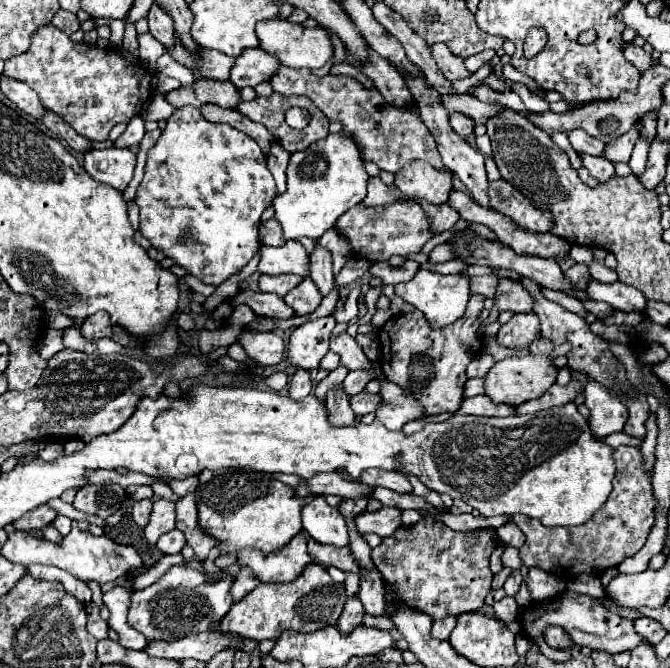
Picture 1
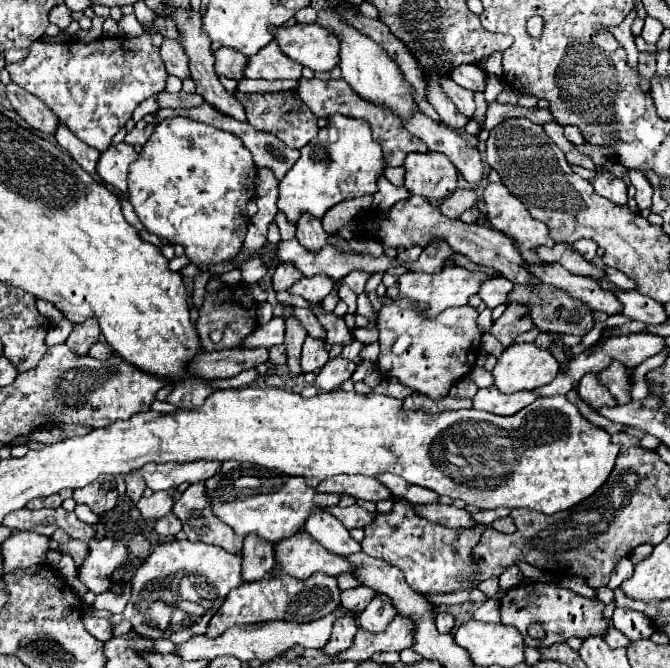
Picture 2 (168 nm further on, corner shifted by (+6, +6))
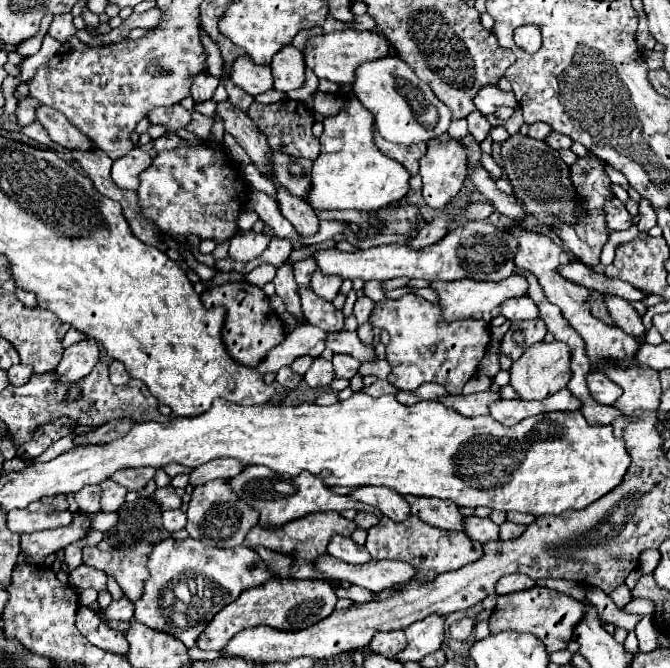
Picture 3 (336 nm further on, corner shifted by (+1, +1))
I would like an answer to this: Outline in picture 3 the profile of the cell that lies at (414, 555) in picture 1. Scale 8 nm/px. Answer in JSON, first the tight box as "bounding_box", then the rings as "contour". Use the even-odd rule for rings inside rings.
{"bounding_box":[365,516,483,582],"contour":[[[381,516],[379,524],[369,530],[365,548],[373,560],[401,560],[413,564],[417,568],[415,580],[419,582],[433,580],[433,576],[447,570],[463,568],[467,562],[475,562],[483,556],[483,546],[473,542],[465,532],[445,532],[425,524],[423,520],[417,520],[417,516],[409,516],[401,524]]]}

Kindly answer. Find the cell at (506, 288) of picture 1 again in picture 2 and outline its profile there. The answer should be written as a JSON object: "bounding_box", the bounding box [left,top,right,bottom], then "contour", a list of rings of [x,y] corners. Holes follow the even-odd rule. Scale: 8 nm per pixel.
{"bounding_box":[508,283,594,337],"contour":[[[536,283],[536,287],[534,285],[514,285],[514,289],[508,293],[508,301],[532,307],[532,317],[540,331],[572,333],[572,335],[584,337],[594,325],[592,309],[588,305],[572,299],[568,293],[564,293],[552,285],[544,285],[544,283]]]}

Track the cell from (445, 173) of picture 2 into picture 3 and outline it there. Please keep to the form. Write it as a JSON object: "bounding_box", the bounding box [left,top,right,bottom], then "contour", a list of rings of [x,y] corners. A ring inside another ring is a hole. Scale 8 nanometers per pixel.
{"bounding_box":[419,140,469,208],"contour":[[[429,140],[427,142],[427,152],[425,156],[419,160],[421,164],[421,178],[423,178],[423,200],[431,206],[431,208],[445,208],[461,190],[465,178],[467,178],[467,164],[469,164],[469,156],[467,156],[467,148],[463,144],[463,140]]]}

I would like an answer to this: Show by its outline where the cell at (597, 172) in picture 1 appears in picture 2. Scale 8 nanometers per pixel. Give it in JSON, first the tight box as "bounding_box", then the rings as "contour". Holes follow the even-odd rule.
{"bounding_box":[592,167,628,205],"contour":[[[606,167],[596,169],[596,177],[592,181],[598,195],[604,195],[606,199],[612,199],[614,203],[624,205],[628,201],[628,187],[622,179],[614,177]]]}

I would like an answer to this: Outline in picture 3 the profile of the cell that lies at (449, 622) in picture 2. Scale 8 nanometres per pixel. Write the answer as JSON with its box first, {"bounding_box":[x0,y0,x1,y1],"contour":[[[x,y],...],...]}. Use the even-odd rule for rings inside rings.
{"bounding_box":[449,618,475,640],"contour":[[[463,618],[463,620],[453,622],[453,624],[449,626],[449,634],[451,634],[451,638],[455,638],[455,640],[465,640],[465,638],[473,632],[473,626],[475,626],[475,620],[473,620],[473,618]]]}

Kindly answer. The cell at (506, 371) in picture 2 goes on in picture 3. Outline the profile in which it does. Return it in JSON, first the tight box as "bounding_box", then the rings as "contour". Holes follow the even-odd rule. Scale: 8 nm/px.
{"bounding_box":[511,342,571,400],"contour":[[[539,342],[533,344],[523,352],[519,360],[513,362],[511,366],[511,386],[519,392],[521,400],[543,400],[551,396],[553,392],[559,392],[561,388],[567,386],[571,378],[571,350],[563,342]]]}

